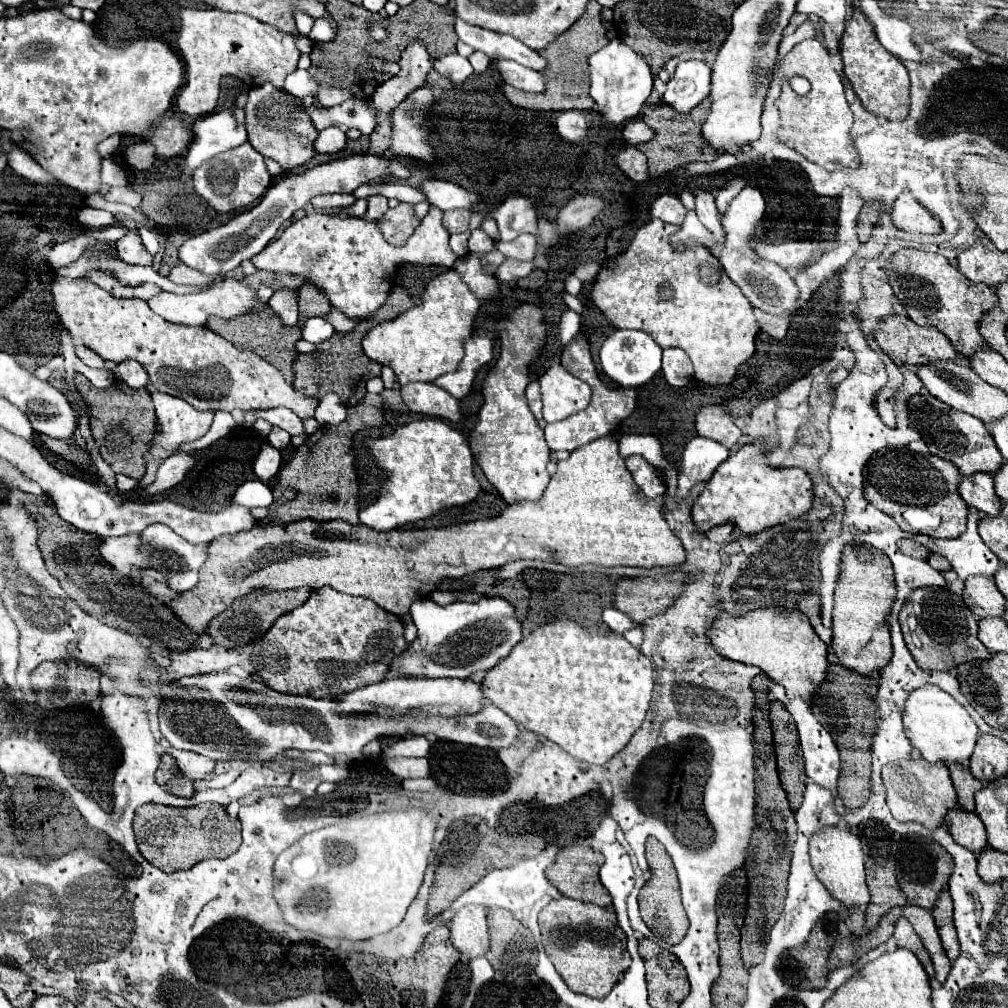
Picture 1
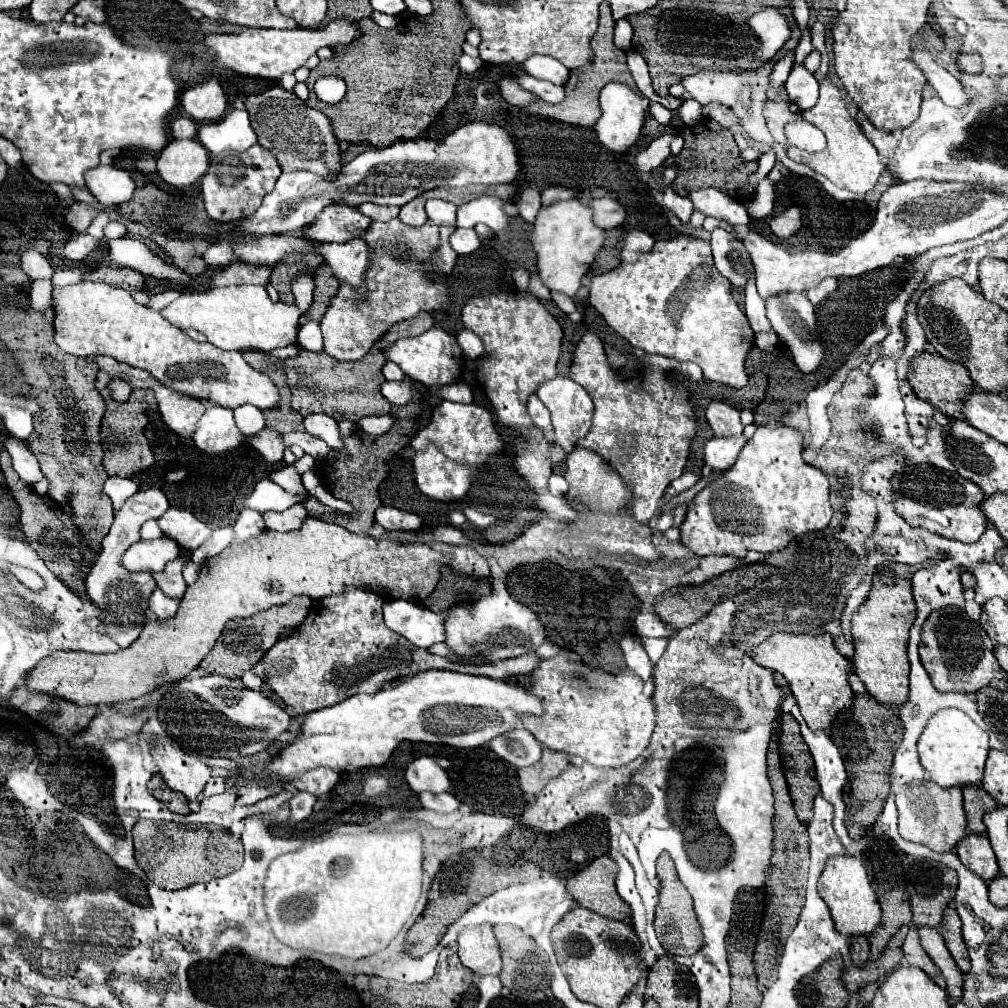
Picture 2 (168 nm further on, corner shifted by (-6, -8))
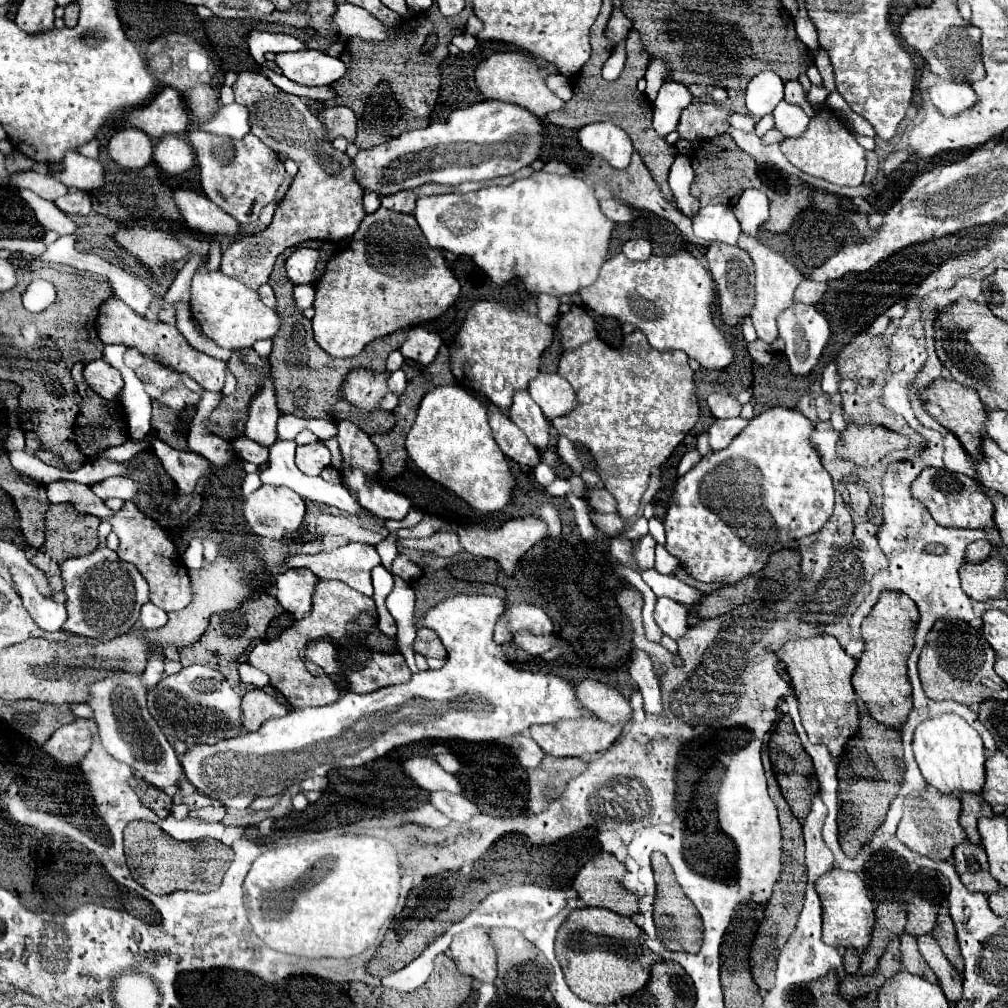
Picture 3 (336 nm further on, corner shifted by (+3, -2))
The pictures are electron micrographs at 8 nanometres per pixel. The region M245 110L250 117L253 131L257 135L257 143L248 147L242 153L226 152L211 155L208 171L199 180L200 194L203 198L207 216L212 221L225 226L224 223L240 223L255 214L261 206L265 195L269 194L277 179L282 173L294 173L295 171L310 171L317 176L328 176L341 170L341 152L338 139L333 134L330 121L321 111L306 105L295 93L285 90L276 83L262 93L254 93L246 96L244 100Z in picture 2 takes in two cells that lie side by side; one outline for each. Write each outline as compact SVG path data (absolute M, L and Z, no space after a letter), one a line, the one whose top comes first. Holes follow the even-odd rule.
M276 83L262 93L246 96L244 103L257 135L257 144L272 152L282 173L310 171L317 176L328 176L341 170L339 142L328 117L307 106L295 93Z
M257 143L242 153L226 152L211 155L208 171L199 180L199 195L203 198L207 216L221 226L231 221L237 224L253 216L265 195L275 188L281 175L281 169L272 152Z

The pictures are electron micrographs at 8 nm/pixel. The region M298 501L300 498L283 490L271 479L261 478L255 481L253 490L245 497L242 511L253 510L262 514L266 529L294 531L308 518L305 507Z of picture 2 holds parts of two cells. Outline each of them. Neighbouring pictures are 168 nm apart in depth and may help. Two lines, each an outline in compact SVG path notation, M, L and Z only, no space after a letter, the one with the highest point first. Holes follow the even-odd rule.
M261 478L255 481L253 490L245 497L242 511L253 510L256 513L269 511L283 512L285 509L298 504L300 498L290 494L279 487L269 478Z
M296 504L283 512L269 511L262 513L262 516L266 529L288 532L299 529L305 518L308 518L308 513L302 504Z

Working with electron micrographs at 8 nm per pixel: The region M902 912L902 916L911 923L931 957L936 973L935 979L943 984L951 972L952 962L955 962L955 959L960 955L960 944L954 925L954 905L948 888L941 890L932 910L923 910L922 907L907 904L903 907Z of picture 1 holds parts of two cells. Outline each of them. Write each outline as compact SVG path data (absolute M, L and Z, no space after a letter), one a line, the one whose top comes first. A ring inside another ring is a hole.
M947 887L941 890L941 894L939 894L930 913L934 917L937 932L939 932L947 957L950 961L955 962L955 959L960 955L960 944L954 925L953 900L951 900Z
M908 904L903 907L902 912L902 916L911 923L931 957L936 973L935 979L943 984L951 972L952 961L947 957L943 948L932 913L930 910L923 910L922 907Z

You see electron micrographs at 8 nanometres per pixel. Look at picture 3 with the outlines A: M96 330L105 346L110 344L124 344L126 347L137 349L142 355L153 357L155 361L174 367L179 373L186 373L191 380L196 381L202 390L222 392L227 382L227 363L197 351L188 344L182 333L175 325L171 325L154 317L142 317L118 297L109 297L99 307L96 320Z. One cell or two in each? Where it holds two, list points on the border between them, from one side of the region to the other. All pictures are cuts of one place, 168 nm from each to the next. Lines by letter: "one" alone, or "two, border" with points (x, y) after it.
A: one

